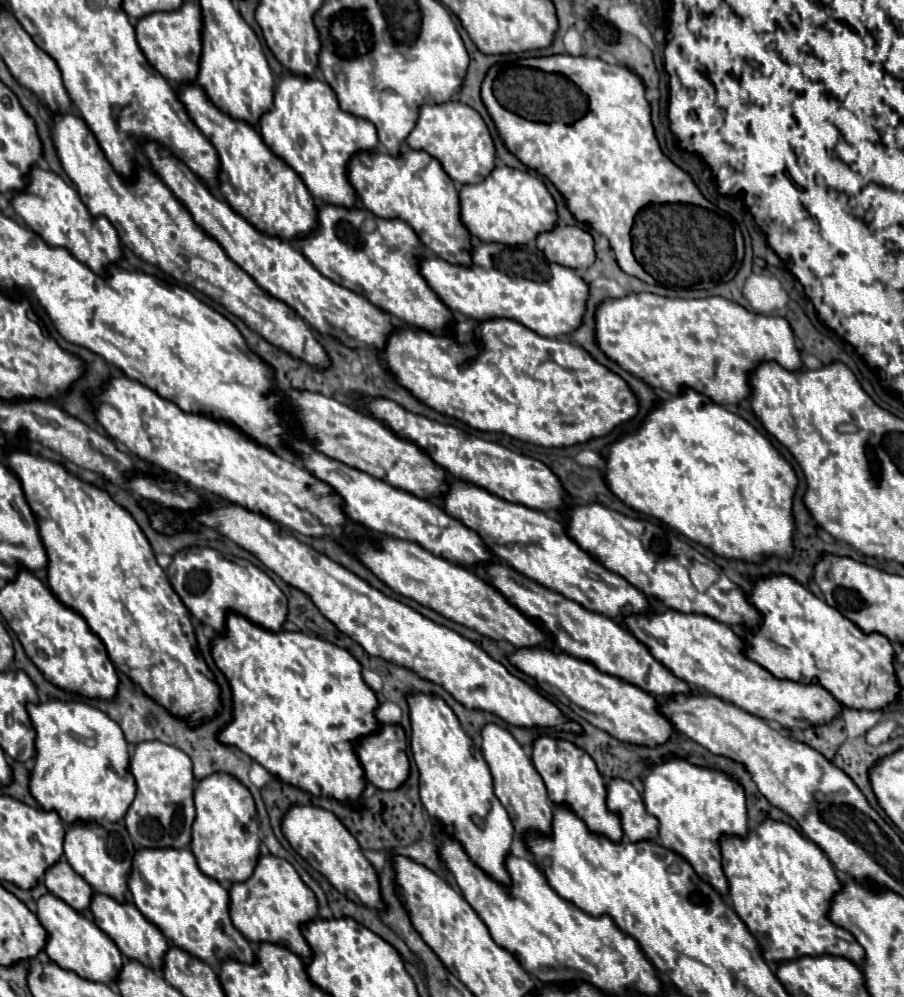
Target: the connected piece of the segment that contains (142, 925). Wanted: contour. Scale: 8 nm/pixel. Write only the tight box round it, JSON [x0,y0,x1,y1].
[90,891,168,971]

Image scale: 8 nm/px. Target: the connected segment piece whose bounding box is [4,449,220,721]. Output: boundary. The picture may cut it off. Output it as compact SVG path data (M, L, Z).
M14 449L6 457L6 465L20 479L24 497L36 517L40 537L48 555L48 585L52 593L80 613L92 633L96 633L114 665L132 681L136 681L148 697L156 697L160 705L172 709L176 717L188 717L188 721L200 721L200 717L212 717L220 707L220 687L214 681L212 671L200 655L196 655L194 627L188 617L188 609L178 601L164 569L156 563L152 547L144 537L134 517L120 507L108 493L100 491L92 483L84 483L62 463L50 461L42 455Z

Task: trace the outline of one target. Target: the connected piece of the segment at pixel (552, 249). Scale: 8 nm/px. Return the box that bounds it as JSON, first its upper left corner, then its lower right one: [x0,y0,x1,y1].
[536,225,596,271]

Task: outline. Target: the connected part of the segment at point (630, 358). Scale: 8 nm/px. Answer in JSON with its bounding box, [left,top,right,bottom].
[596,293,800,403]

